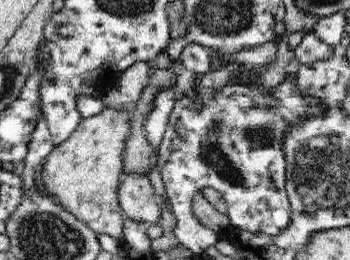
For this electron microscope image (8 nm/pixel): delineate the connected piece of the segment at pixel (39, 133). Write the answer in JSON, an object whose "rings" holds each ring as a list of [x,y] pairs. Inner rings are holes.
{"rings":[[[40,105],[38,114],[38,121],[36,121],[36,129],[32,132],[28,153],[24,159],[21,167],[19,167],[19,174],[24,185],[24,190],[34,190],[38,192],[38,187],[34,183],[34,175],[36,167],[44,161],[44,158],[52,153],[52,150],[57,146],[52,133],[47,125],[47,120],[43,116],[43,111]]]}

